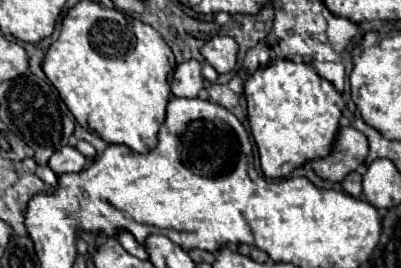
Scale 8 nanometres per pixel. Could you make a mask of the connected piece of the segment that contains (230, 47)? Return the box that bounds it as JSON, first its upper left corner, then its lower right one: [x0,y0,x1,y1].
[201,35,237,73]

